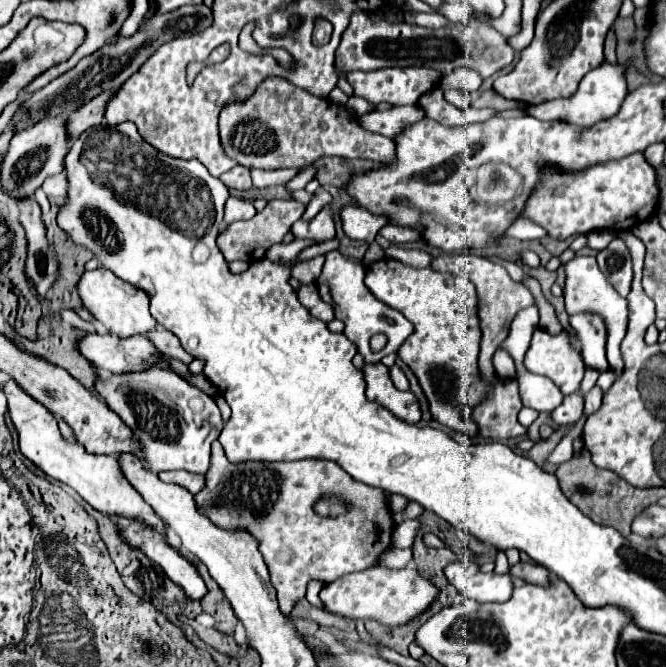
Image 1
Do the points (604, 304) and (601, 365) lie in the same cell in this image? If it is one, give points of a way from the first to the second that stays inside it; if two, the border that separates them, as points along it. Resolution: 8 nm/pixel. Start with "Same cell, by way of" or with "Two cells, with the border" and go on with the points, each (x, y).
Two cells, with the border (568, 315), (581, 312), (592, 312), (596, 315), (602, 316), (602, 319), (604, 319), (606, 324), (606, 357), (609, 361), (610, 366)

